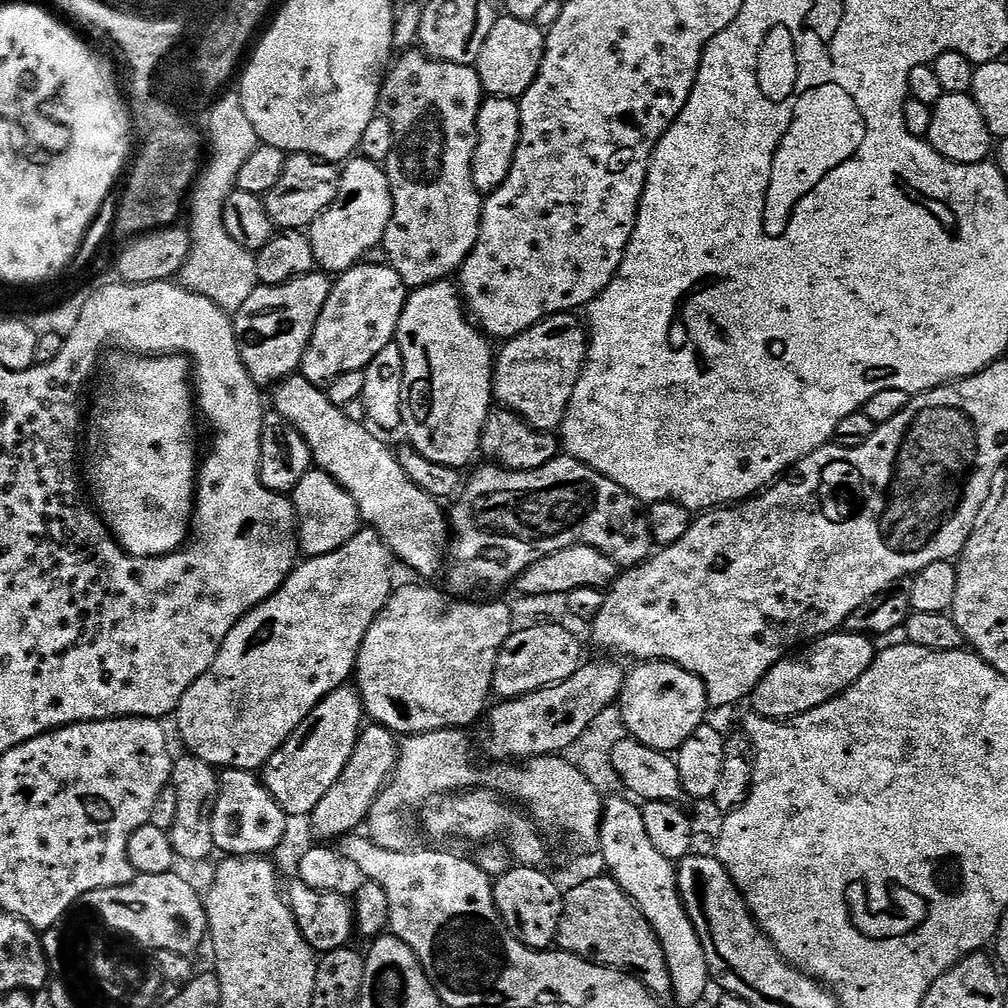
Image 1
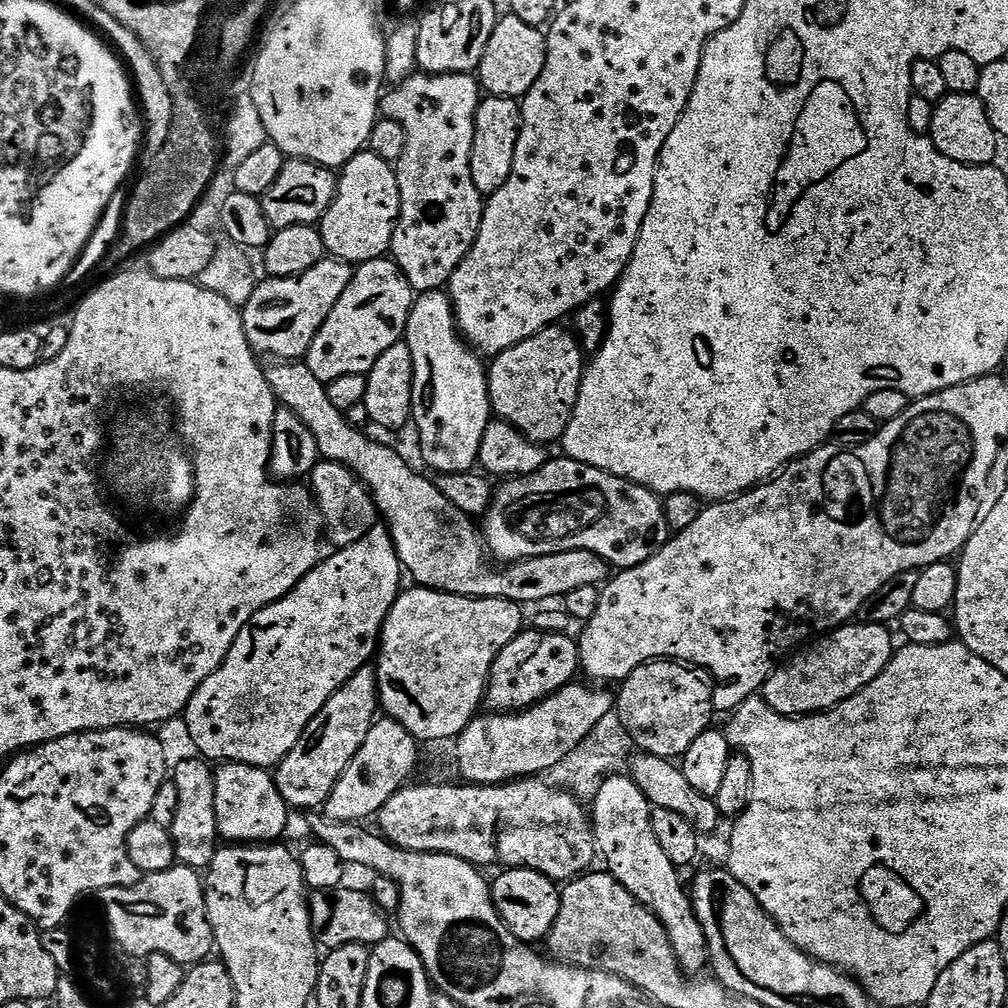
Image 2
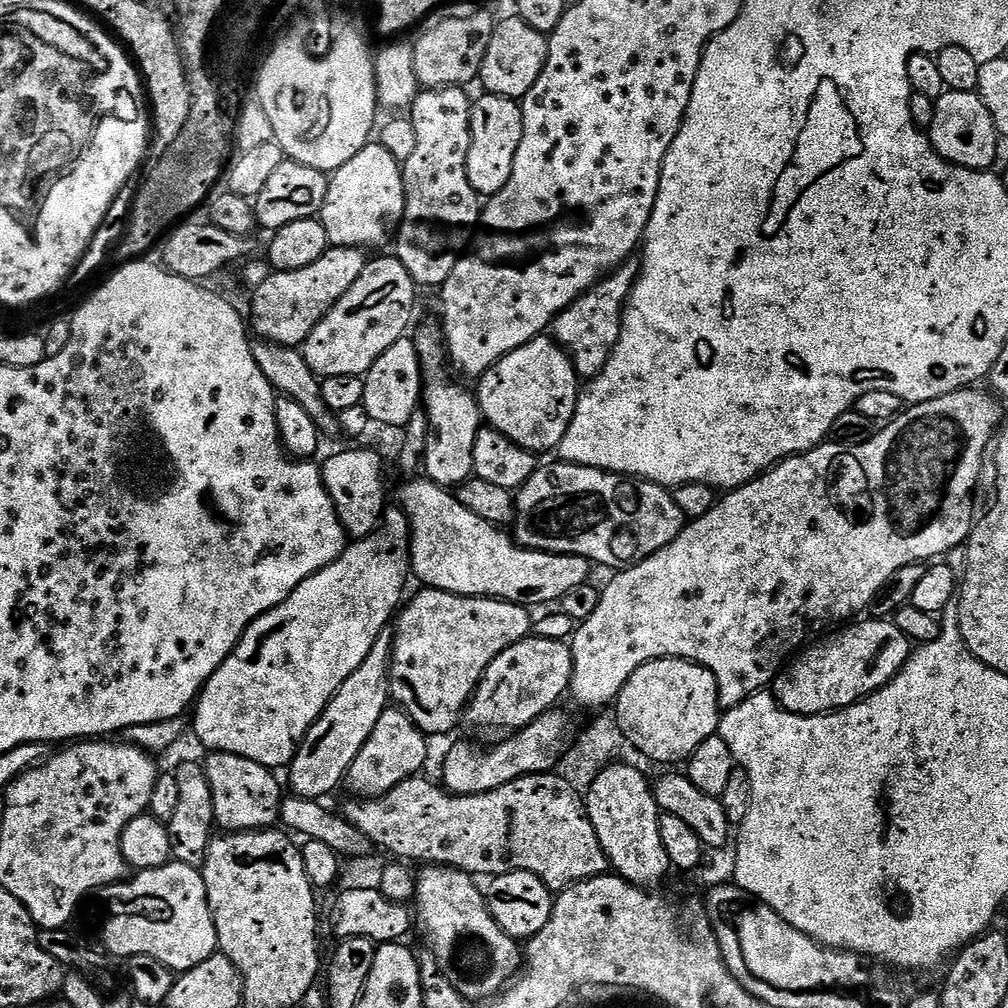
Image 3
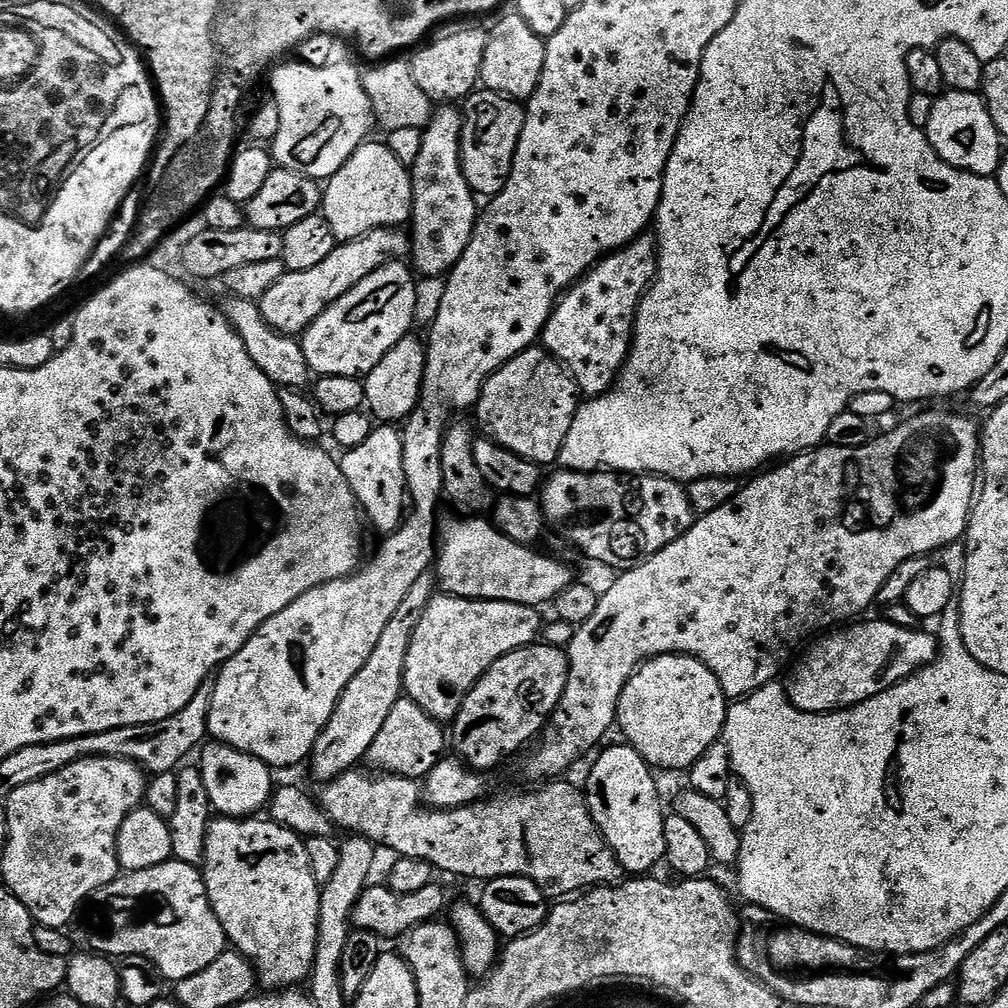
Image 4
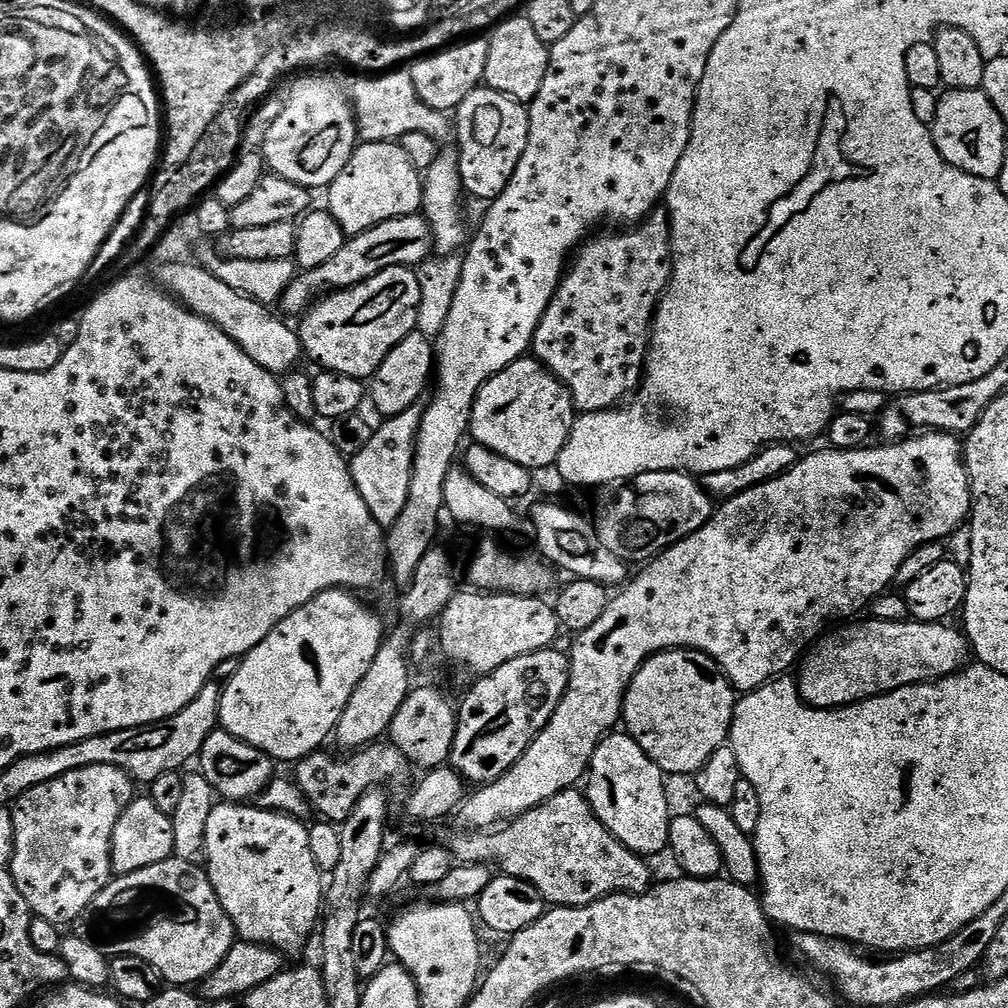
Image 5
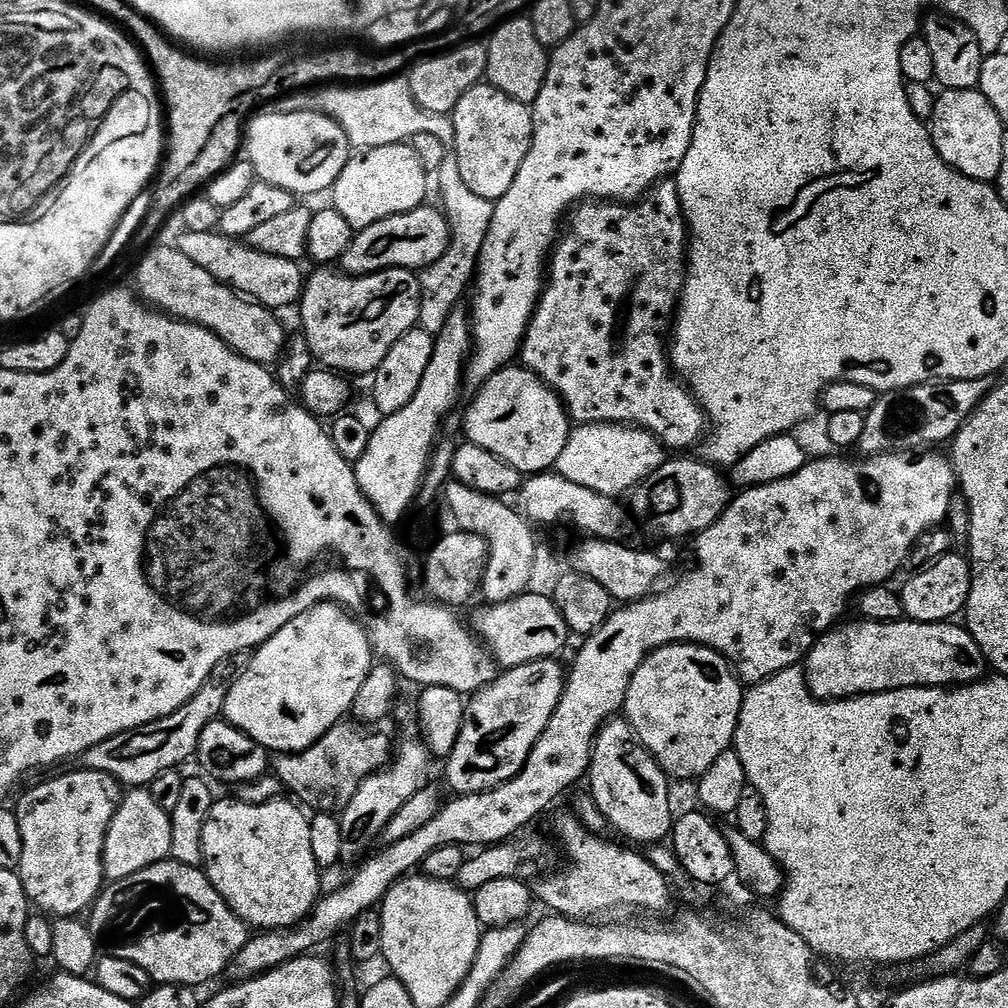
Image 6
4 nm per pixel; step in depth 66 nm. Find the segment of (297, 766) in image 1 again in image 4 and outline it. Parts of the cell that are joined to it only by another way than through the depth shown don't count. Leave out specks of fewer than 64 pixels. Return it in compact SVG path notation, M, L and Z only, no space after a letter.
M431 571L424 572L414 586L410 586L406 598L394 610L394 618L386 622L386 630L382 630L382 638L378 638L378 646L374 646L374 654L350 678L346 690L336 707L336 713L326 722L318 742L314 742L310 765L312 772L320 779L320 782L335 780L343 772L351 772L357 767L356 764L367 757L374 738L378 738L378 730L386 722L394 702L402 698L404 692L404 667L406 666L406 650L410 650L410 638L431 602L433 596L437 595L438 581Z

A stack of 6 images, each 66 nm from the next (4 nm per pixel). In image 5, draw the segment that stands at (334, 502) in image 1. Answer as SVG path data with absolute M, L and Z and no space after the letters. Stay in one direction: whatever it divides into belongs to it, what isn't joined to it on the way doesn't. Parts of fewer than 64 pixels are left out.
M418 403L410 406L410 410L402 410L402 414L385 419L384 425L373 431L370 442L350 460L352 481L356 483L358 494L362 494L370 514L374 514L380 527L385 530L392 528L394 522L398 522L406 506L406 498L410 494L410 474L416 449L416 435L423 413L424 404Z

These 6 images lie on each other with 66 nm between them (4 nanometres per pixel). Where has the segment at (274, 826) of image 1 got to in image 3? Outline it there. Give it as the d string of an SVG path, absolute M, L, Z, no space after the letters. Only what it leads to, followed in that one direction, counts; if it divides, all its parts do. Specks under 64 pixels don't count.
M208 752L207 759L203 761L204 772L210 782L210 794L214 794L214 814L217 825L225 833L259 832L273 827L272 823L280 820L280 784L276 781L277 773L271 768L262 766L258 762L250 762L250 758L242 758L238 754L226 754L225 752Z

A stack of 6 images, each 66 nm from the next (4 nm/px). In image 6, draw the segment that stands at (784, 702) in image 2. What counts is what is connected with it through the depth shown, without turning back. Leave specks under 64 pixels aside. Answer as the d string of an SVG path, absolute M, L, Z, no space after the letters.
M859 618L853 620L853 624L841 623L825 632L803 661L804 680L817 700L849 700L851 696L869 696L875 692L893 692L903 688L967 686L985 679L984 652L967 627L960 625L959 628L959 623L923 624L907 618L889 624Z

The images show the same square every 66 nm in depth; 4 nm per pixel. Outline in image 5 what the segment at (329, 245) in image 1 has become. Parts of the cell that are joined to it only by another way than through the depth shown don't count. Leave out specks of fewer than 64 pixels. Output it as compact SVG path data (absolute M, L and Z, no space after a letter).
M364 142L352 151L350 162L326 189L327 211L351 238L394 218L417 215L424 207L424 181L410 166L410 158L398 142Z

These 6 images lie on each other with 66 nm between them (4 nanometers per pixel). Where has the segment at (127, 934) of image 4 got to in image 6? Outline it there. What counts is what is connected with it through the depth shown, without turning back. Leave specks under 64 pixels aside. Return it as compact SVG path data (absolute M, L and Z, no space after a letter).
M171 858L158 862L146 870L138 870L138 874L130 874L130 878L109 883L107 887L101 891L100 895L97 896L96 903L92 905L86 923L90 934L94 934L94 942L96 943L97 949L99 949L103 955L113 956L114 958L126 958L126 962L134 962L134 966L142 966L142 970L146 970L146 974L150 974L156 984L201 986L200 984L206 983L207 980L214 979L215 976L223 977L228 963L240 953L242 946L246 946L246 942L250 938L249 925L236 917L232 907L220 897L218 890L214 890L214 886L208 881L207 874L200 868L195 868L194 866L182 866L182 862Z

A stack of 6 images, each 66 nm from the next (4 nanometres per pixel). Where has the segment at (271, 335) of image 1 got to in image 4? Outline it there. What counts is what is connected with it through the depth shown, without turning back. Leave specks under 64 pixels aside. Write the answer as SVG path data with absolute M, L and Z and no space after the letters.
M403 227L376 228L357 240L337 243L336 248L330 250L326 262L318 262L318 266L310 270L285 271L284 276L270 286L258 302L262 318L266 318L270 327L279 332L299 337L331 304L338 302L342 294L358 286L362 278L374 274L374 270L382 266L403 261L411 251L412 241Z

